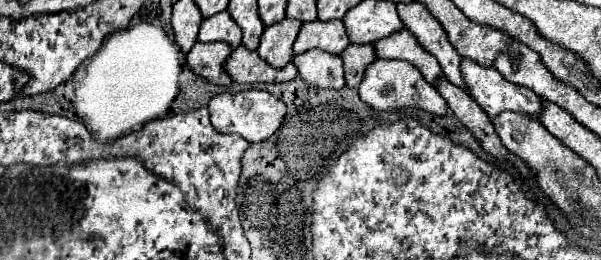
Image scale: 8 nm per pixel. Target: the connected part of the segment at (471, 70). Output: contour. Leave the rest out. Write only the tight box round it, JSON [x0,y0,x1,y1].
[460,59,544,121]

